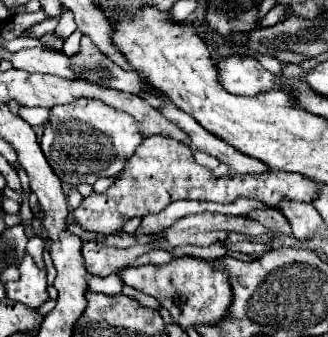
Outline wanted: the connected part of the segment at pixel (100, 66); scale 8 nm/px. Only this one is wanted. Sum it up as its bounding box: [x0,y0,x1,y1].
[72,35,154,95]

